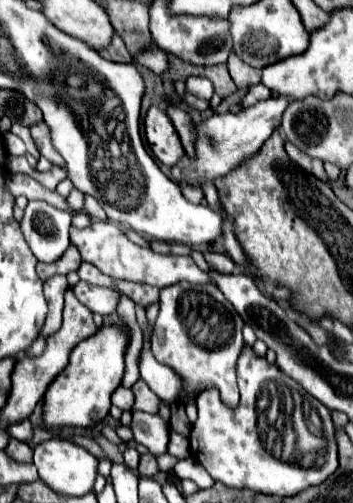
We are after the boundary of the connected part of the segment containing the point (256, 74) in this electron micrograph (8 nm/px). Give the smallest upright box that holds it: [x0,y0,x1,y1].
[228,53,260,89]

